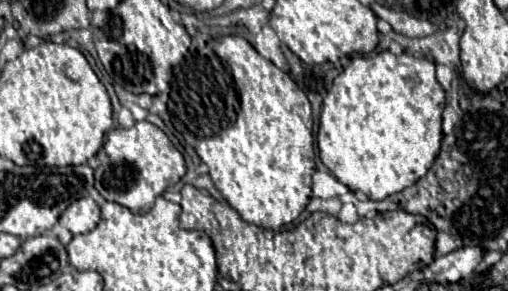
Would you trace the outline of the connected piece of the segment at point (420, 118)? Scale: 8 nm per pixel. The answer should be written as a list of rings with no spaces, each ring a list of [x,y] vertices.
[[[390,51],[376,53],[374,57],[354,57],[352,63],[334,79],[328,95],[322,103],[320,129],[318,129],[318,151],[320,161],[352,191],[362,191],[374,201],[386,199],[428,173],[432,167],[442,141],[442,111],[446,93],[436,81],[434,61],[414,57],[408,53],[394,55]]]

